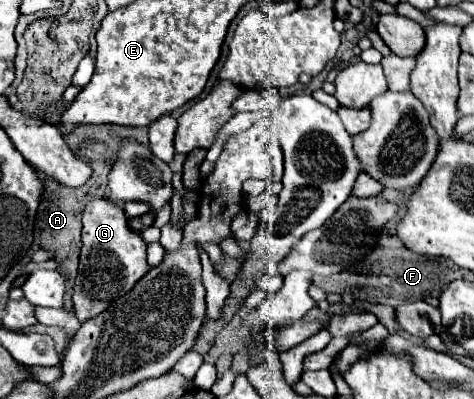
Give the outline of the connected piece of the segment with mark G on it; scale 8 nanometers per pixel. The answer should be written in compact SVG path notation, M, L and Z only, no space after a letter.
M93 197L83 211L83 247L79 257L79 275L73 287L73 311L83 323L105 311L115 299L133 289L133 285L147 273L145 241L139 233L129 229L129 217L123 207L105 197Z

